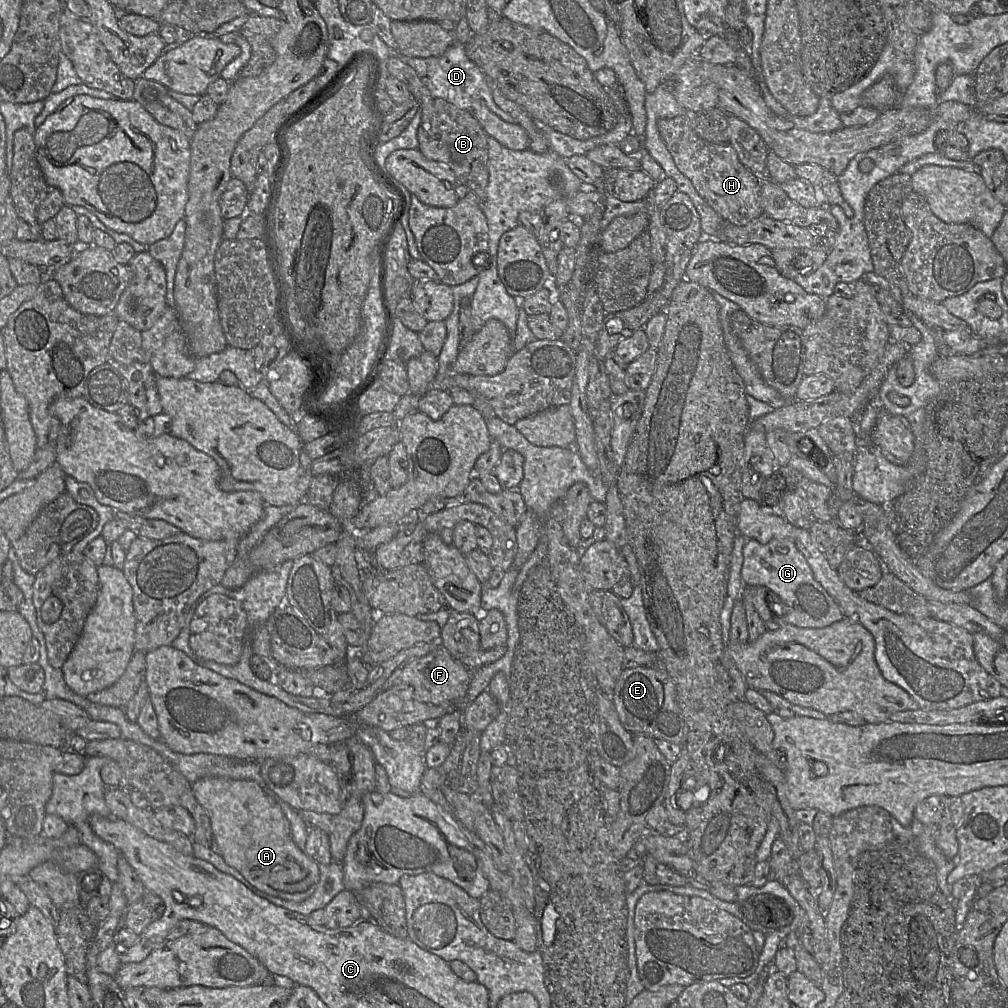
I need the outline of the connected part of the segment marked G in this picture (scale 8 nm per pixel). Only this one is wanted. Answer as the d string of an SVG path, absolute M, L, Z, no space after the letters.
M747 539L743 547L741 576L746 585L766 587L779 597L783 623L800 628L824 628L845 618L836 601L816 581L804 555L790 539L774 539L767 544Z

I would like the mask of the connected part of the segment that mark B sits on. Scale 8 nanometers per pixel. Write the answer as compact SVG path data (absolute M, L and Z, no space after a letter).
M399 57L387 60L389 76L403 82L413 99L419 103L421 122L417 130L418 150L427 159L449 167L459 183L477 194L480 199L486 196L489 182L488 134L480 123L467 111L455 107L442 98L433 97L422 83L415 70Z

